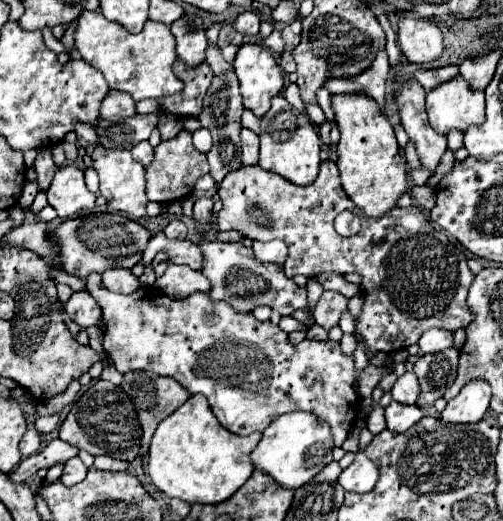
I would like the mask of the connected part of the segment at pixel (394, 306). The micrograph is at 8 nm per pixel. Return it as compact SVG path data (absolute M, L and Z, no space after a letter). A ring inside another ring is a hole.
M327 160L321 162L321 172L317 180L309 186L297 186L289 180L285 180L279 174L271 174L269 170L263 170L261 166L241 166L239 170L229 172L225 180L219 184L219 198L223 202L223 210L217 214L217 228L219 230L237 230L245 238L269 242L281 238L289 246L289 256L285 260L285 276L293 278L297 274L303 274L307 278L313 278L321 272L337 272L347 274L355 272L361 280L361 292L365 294L363 300L363 312L357 318L355 330L363 336L367 344L367 356L371 358L375 352L397 352L401 348L407 348L411 344L417 344L421 334L429 328L445 328L445 330L459 330L465 328L473 314L469 312L465 298L469 284L473 282L473 274L467 268L467 256L465 248L457 244L453 236L445 230L437 230L425 216L425 212L417 206L411 208L395 208L387 216L381 218L367 218L361 216L361 232L345 238L339 236L333 228L333 220L337 214L345 210L355 212L355 204L345 196L341 182L339 182L339 170L337 164ZM259 208L263 216L269 216L269 224L259 226L251 212Z

